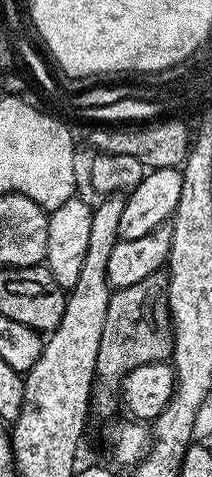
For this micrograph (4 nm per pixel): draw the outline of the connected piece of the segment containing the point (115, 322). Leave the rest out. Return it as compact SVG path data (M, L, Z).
M160 273L147 276L147 280L139 280L139 284L131 284L122 290L114 289L109 295L107 304L107 320L104 321L103 335L99 342L99 353L96 356L96 376L93 381L91 408L94 415L109 418L119 410L119 395L122 381L135 368L143 364L168 361L173 352L173 329L169 319L169 296L163 292L163 278Z

